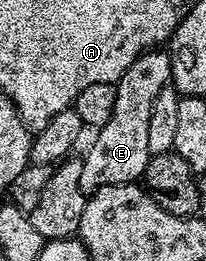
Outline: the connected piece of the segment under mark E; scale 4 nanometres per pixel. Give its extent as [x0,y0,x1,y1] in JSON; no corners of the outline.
[79,50,170,194]

